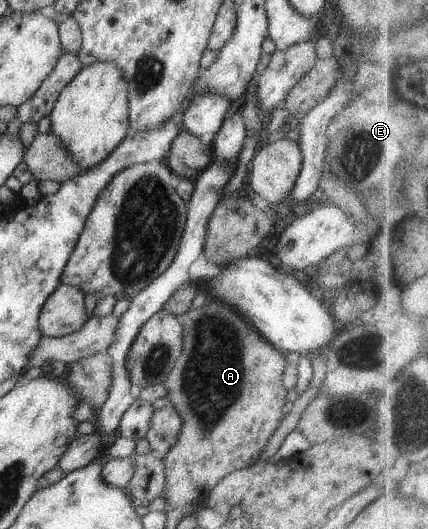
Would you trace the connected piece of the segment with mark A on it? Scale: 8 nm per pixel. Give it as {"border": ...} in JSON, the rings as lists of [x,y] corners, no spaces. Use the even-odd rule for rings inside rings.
{"border":[[[210,297],[210,299],[201,307],[189,309],[181,317],[183,327],[183,350],[181,355],[177,357],[175,365],[171,369],[166,380],[163,382],[169,401],[175,405],[175,409],[179,413],[182,420],[182,427],[177,437],[177,443],[167,451],[162,457],[162,461],[165,467],[165,478],[166,478],[166,500],[167,506],[177,507],[184,504],[199,503],[203,505],[207,500],[207,496],[210,494],[211,489],[219,484],[219,481],[223,477],[227,477],[229,473],[245,469],[253,464],[259,456],[262,454],[263,447],[267,445],[269,438],[275,433],[277,428],[281,425],[284,419],[283,406],[287,403],[286,395],[288,390],[283,385],[283,373],[286,367],[285,354],[278,351],[273,345],[270,345],[260,334],[253,323],[247,319],[247,317],[241,316],[241,311],[237,311],[233,305],[227,305],[225,301],[217,299],[217,297]]]}

